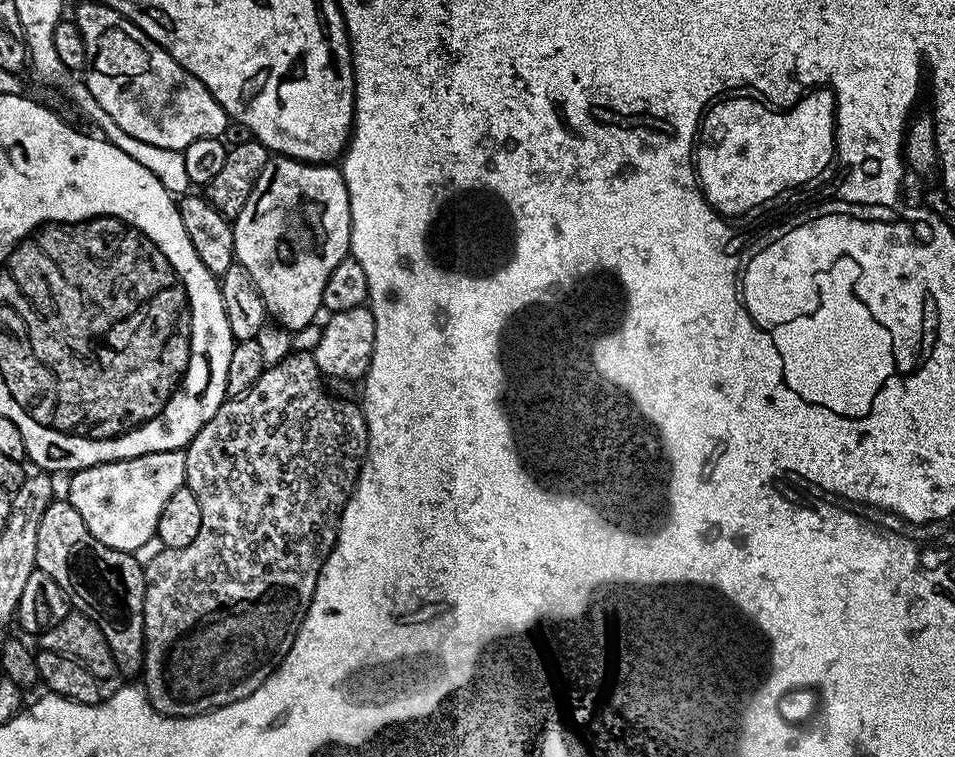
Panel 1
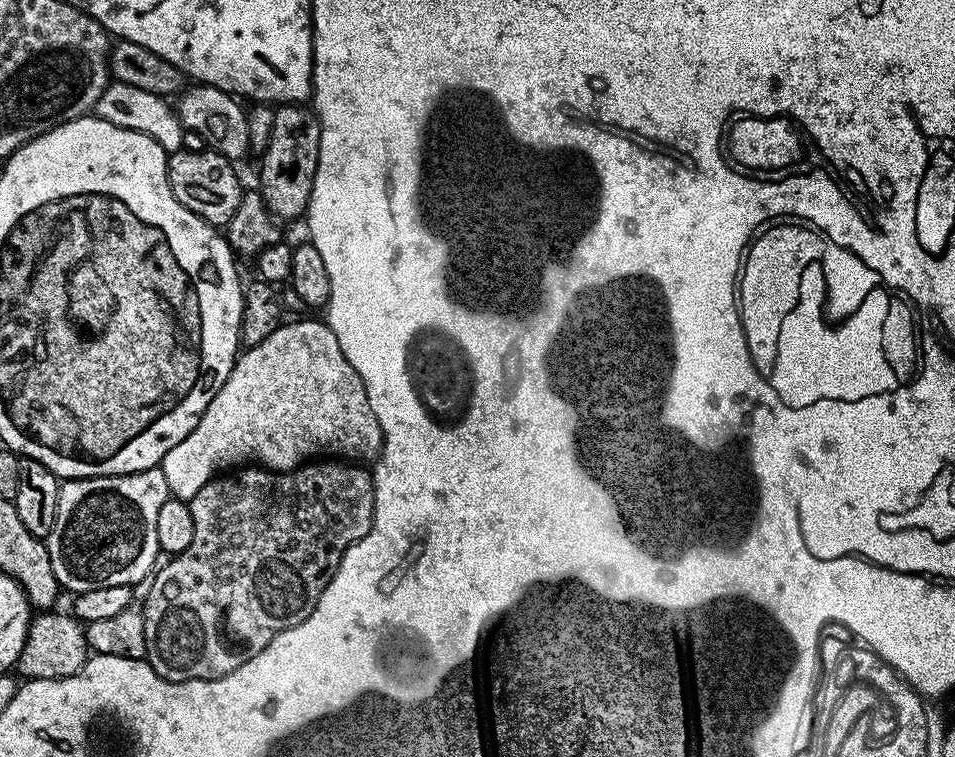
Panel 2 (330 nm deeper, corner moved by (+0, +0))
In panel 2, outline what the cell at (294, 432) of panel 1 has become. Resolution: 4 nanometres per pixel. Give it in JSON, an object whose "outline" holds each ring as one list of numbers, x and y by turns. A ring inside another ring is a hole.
{"outline":[[308,462,290,472,273,472,263,466,244,466,231,474,220,474,206,482,206,486,198,490,196,497,187,501,194,518,194,542,190,542,186,550,175,553,169,559,172,560,169,564,161,563,155,569,147,585,148,597,142,600,146,618,146,659,149,666,163,680,179,684,187,680,217,680,219,676,238,670,238,666,266,650,266,646,270,646,270,642,275,636,282,634,282,630,290,630,303,622,316,608,322,590,326,590,326,586,334,578,346,550,358,543,372,528,372,519,376,513,376,482,373,473,364,468,367,467,356,462]]}

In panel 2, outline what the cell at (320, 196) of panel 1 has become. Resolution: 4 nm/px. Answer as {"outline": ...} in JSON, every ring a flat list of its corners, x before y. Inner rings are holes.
{"outline":[[281,104,275,109,276,117,266,133,268,145,264,148,264,161,260,164,258,191,270,211,284,222,305,215,318,166,320,121,311,107,304,107,308,106]]}

